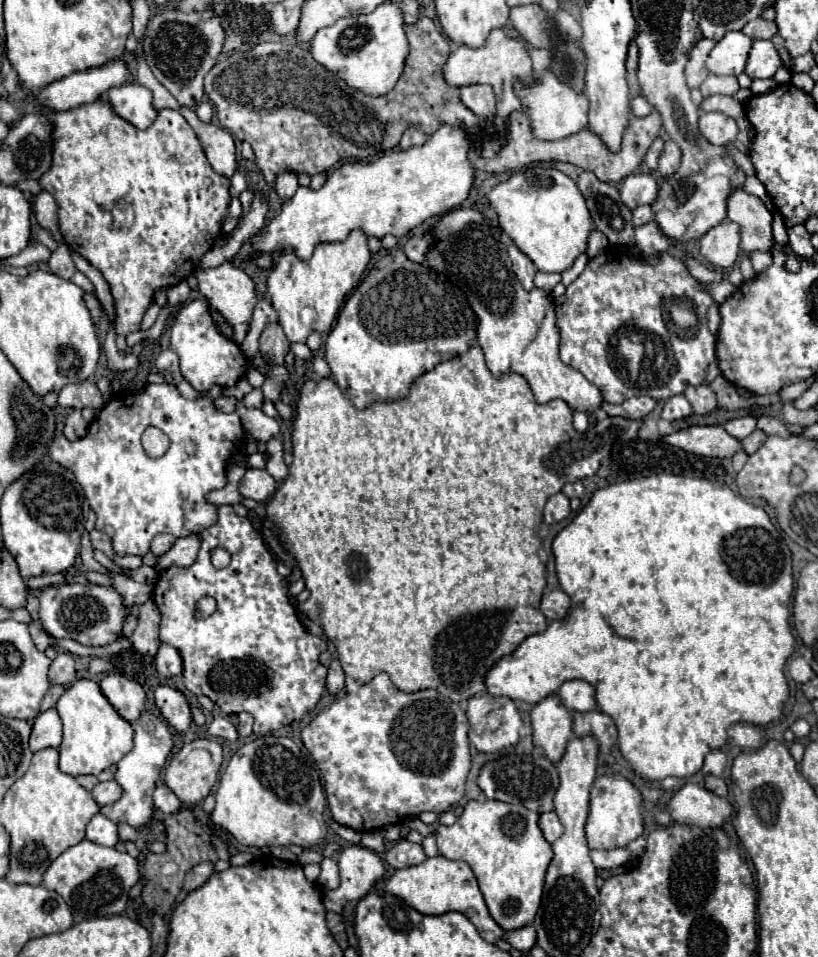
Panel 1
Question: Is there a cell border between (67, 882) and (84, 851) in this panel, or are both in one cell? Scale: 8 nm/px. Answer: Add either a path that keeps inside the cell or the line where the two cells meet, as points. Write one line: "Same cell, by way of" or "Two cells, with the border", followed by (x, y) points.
Same cell, by way of (82, 877)

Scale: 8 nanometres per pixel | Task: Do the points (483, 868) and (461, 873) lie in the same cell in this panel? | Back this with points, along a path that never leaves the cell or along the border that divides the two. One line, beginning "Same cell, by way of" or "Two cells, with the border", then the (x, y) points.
Two cells, with the border (439, 854), (446, 857), (446, 859), (464, 860), (470, 865), (490, 915), (507, 932)

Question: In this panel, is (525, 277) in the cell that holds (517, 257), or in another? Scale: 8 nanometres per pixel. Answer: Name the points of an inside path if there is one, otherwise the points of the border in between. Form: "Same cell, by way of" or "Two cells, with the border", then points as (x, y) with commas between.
Same cell, by way of (523, 267)

